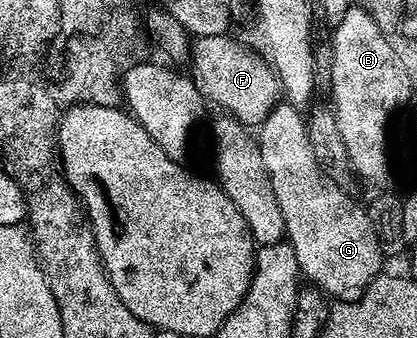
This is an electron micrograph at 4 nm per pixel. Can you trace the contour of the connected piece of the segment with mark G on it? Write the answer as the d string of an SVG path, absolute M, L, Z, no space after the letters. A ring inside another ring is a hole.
M280 103L260 122L258 144L262 163L266 163L278 207L282 207L286 240L294 247L301 274L329 298L353 301L375 277L381 276L378 235L370 227L367 208L359 205L347 188L337 185L315 158L308 138L308 122L305 114L300 113L297 106Z

